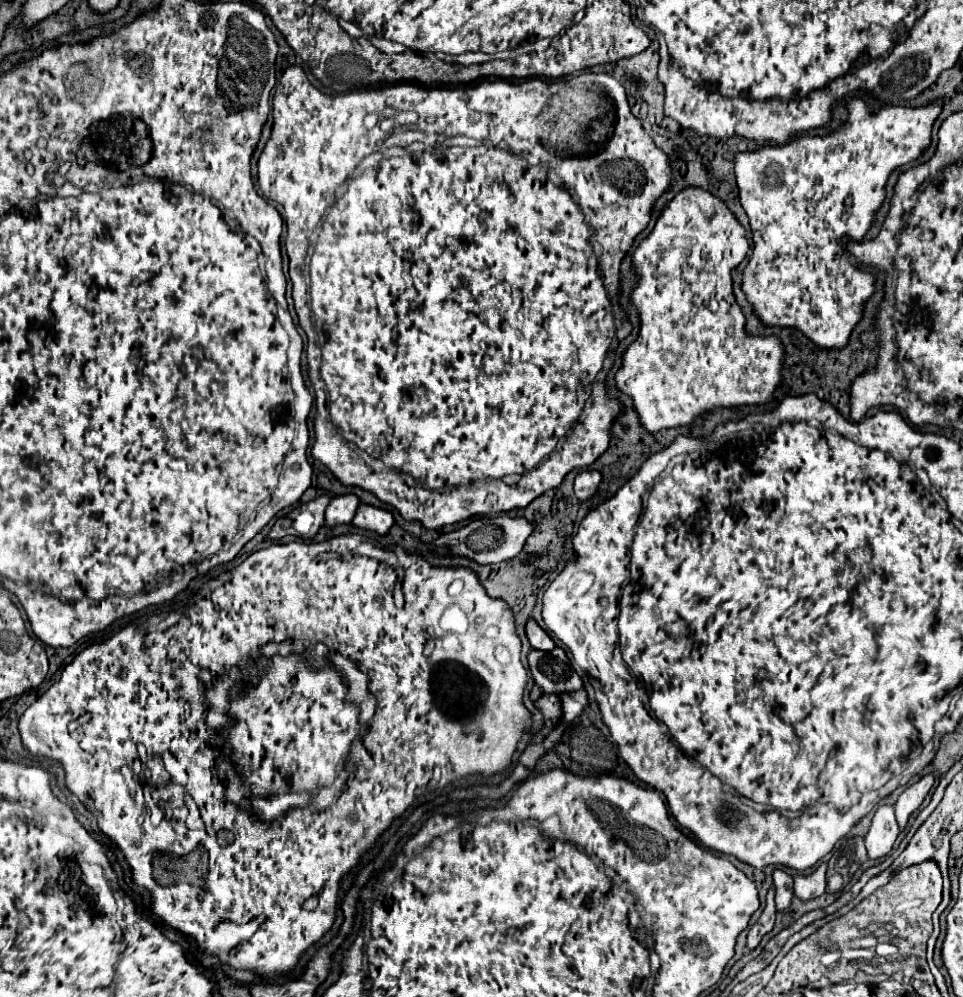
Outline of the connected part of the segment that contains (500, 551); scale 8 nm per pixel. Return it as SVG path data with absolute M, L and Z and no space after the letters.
M498 514L498 516L482 516L472 520L468 526L454 530L450 534L442 534L436 542L434 548L440 554L440 548L450 548L452 554L460 554L466 558L476 560L478 564L496 564L496 562L504 562L504 560L512 560L516 558L528 536L536 530L536 522L526 520L524 516L508 516L508 514Z

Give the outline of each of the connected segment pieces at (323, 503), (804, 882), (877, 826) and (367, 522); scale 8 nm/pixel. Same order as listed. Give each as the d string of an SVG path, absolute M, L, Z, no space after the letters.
M324 492L324 494L320 494L318 498L314 498L312 502L308 502L308 504L304 504L304 508L306 510L310 510L312 514L314 514L314 524L312 524L312 530L310 530L310 538L312 536L316 536L316 532L318 532L318 528L324 524L324 512L326 512L326 506L330 504L330 500L332 500L332 496L328 494L328 492Z
M820 864L810 876L796 876L794 880L794 896L802 900L822 896L824 892L826 892L826 864Z
M880 806L872 818L870 830L866 834L866 848L870 858L882 858L892 850L892 844L898 838L898 822L892 806Z
M360 504L352 524L358 528L364 528L364 530L374 530L378 534L386 534L390 530L390 526L394 524L394 516L384 508Z

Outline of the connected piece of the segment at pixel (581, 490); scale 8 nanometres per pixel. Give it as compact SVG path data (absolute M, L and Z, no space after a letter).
M582 470L574 480L574 494L578 500L590 500L600 486L600 472L596 470Z

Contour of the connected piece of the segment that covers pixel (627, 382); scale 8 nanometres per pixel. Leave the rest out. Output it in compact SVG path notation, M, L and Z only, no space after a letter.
M692 186L680 190L662 208L652 234L634 250L636 288L630 302L638 308L640 332L624 350L622 366L614 378L616 388L632 398L644 430L660 432L676 426L696 426L704 414L716 408L766 404L772 400L782 382L784 344L776 336L768 336L766 340L764 336L748 334L744 324L740 324L740 306L732 292L730 272L746 258L748 250L746 230L724 200Z

